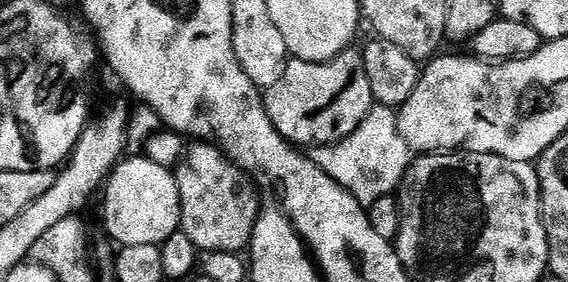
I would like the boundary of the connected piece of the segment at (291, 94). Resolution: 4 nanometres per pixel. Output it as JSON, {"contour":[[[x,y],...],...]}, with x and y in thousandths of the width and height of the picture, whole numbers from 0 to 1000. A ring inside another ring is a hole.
{"contour":[[[627,174],[595,188],[581,216],[565,223],[509,206],[496,273],[468,312],[463,340],[465,383],[482,457],[528,528],[572,521],[616,486],[658,376],[641,199]]]}

